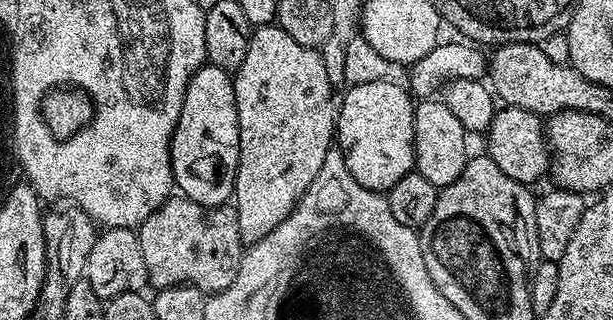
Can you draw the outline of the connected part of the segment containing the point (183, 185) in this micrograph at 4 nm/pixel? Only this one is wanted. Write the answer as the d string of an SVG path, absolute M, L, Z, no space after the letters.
M208 63L191 79L183 95L183 111L171 139L171 167L176 188L200 205L224 205L233 197L233 180L239 163L239 115L235 107L235 87L230 70Z

